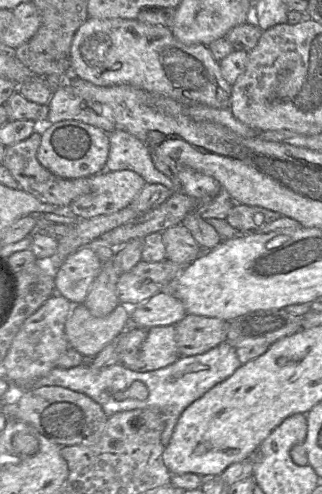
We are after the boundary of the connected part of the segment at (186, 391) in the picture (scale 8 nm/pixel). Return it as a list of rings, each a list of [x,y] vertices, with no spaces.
[[[226,342],[203,354],[180,357],[167,367],[148,372],[133,371],[120,363],[113,364],[104,367],[104,371],[107,369],[119,371],[119,375],[123,376],[120,380],[124,382],[126,390],[135,381],[144,383],[148,389],[148,396],[144,400],[125,398],[122,401],[117,401],[114,397],[111,397],[111,400],[108,400],[101,407],[107,417],[118,412],[135,409],[150,409],[160,412],[164,416],[165,421],[165,428],[161,434],[161,443],[166,447],[171,440],[174,428],[182,412],[215,385],[233,375],[241,365],[236,349]]]

